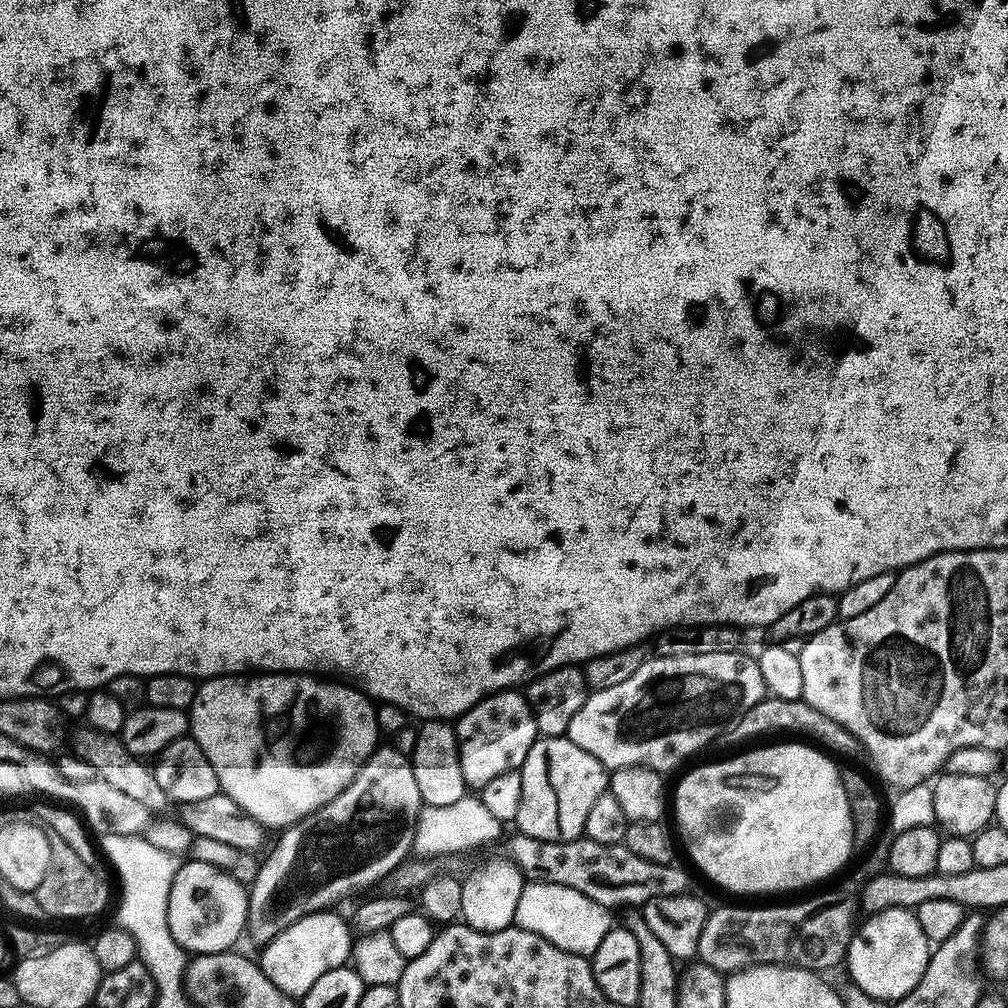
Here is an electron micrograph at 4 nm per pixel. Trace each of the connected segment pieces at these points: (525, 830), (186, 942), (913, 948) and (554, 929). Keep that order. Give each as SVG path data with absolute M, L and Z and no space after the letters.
M567 735L537 738L518 771L522 778L522 802L514 824L523 835L539 840L581 839L594 802L610 788L604 764L594 754L582 750L582 746L574 746Z
M195 858L189 864L181 863L176 869L176 876L170 886L168 895L168 925L170 934L180 943L181 948L192 954L206 952L226 952L240 936L248 918L248 892L231 872L223 872L219 866L207 864L202 858Z
M890 908L875 915L869 915L856 932L856 937L848 944L848 972L852 975L851 983L857 988L866 990L875 1000L895 1002L918 986L922 974L928 965L930 945L922 926L918 926L915 915L907 908Z
M533 881L527 883L519 895L514 922L517 927L538 933L560 949L586 958L596 952L599 942L602 942L602 938L612 927L606 911L608 910L603 905L594 903L580 891Z

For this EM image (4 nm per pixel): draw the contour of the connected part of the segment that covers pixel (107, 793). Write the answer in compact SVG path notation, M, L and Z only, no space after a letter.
M51 763L42 764L25 775L27 787L66 799L63 801L74 805L81 812L91 831L96 830L95 833L99 835L140 836L151 826L154 816L146 806L140 805L134 798L127 797L122 791L114 789L114 786L110 786L104 780L97 778L87 780L85 783L72 784L67 780L62 780L60 773Z

